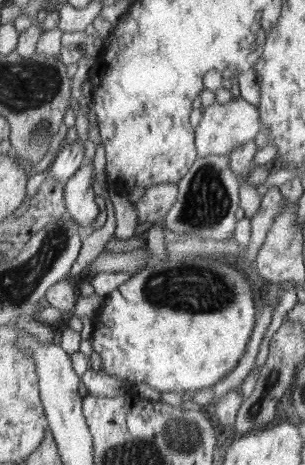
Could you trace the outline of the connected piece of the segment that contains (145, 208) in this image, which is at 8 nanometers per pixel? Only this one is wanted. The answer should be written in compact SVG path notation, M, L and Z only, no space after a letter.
M161 183L145 190L145 194L134 204L139 222L153 223L164 218L169 212L178 194L178 184Z

